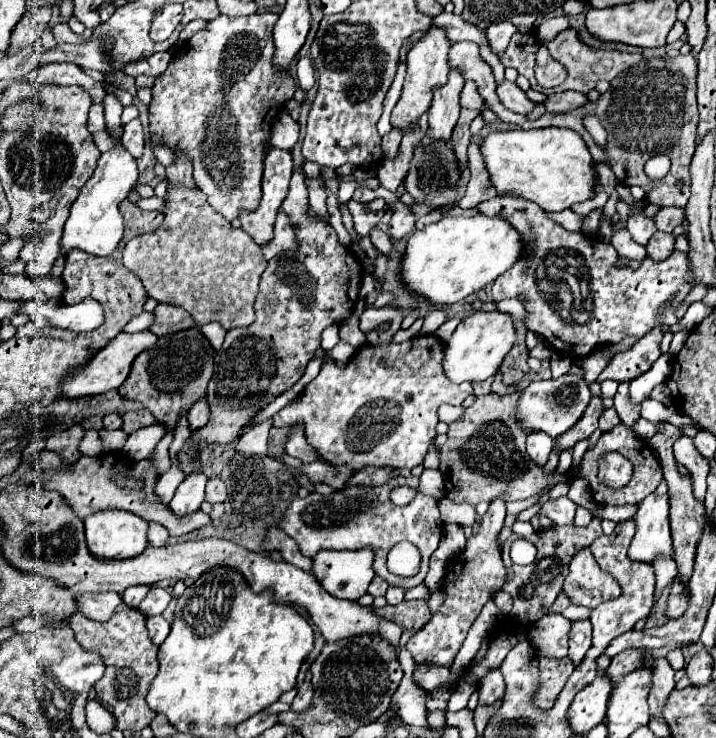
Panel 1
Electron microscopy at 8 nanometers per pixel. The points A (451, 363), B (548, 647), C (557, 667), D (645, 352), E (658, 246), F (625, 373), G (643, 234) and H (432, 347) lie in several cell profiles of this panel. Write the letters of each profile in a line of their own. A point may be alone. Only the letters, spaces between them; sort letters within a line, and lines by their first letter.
A
B
C
D F
E
G
H

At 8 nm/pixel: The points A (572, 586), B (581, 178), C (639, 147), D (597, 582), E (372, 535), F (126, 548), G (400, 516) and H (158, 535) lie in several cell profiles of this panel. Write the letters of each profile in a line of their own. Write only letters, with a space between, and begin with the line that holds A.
A D
B
C
E G
F
H

